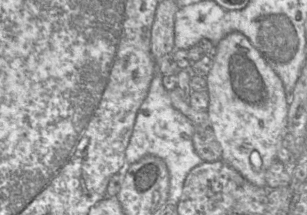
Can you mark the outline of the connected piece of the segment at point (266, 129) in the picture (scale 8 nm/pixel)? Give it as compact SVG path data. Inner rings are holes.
M242 33L226 35L216 46L213 65L206 76L209 104L207 113L217 142L221 147L221 160L258 187L266 187L265 174L277 160L277 150L283 131L287 129L289 97L279 76L261 53Z

